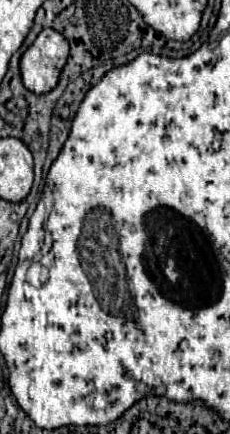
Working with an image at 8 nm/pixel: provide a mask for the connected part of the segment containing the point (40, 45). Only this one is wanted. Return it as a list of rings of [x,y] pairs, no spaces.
[[[42,29],[20,59],[24,87],[36,95],[48,93],[58,83],[60,71],[68,59],[68,49],[64,35],[54,29]]]

